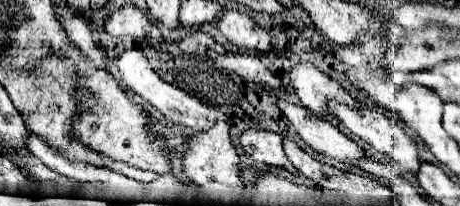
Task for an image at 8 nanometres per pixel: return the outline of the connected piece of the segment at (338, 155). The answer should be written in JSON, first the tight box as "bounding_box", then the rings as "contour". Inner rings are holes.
{"bounding_box":[278,99,366,167],"contour":[[[282,99],[278,105],[280,105],[282,113],[288,117],[288,121],[292,123],[294,131],[300,135],[300,139],[308,147],[312,147],[316,153],[322,153],[348,167],[358,165],[358,161],[362,157],[366,157],[366,153],[360,145],[356,145],[350,137],[346,137],[342,131],[338,131],[338,127],[334,127],[324,117],[316,117],[308,109],[286,103]]]}

